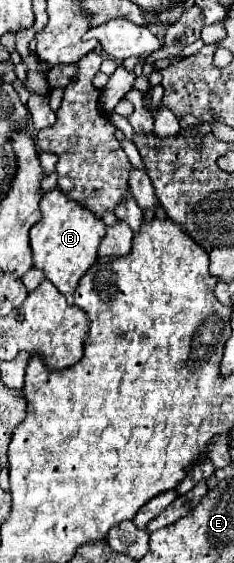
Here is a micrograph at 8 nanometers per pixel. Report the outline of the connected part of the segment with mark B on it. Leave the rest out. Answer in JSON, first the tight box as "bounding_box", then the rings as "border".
{"bounding_box":[30,188,106,304],"border":[[[58,188],[50,190],[40,200],[42,220],[30,230],[32,266],[42,270],[44,276],[74,304],[74,290],[80,278],[90,270],[98,258],[98,246],[106,234],[106,224],[88,210],[82,210],[78,202],[70,202]]]}

